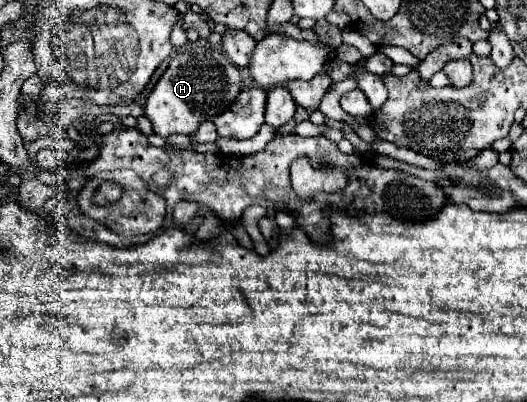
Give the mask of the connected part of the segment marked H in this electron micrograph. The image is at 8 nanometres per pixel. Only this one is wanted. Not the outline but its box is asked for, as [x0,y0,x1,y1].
[144,46,240,138]

